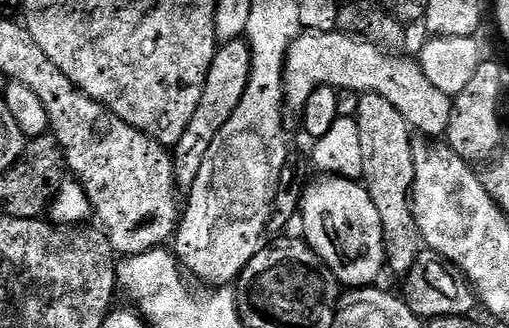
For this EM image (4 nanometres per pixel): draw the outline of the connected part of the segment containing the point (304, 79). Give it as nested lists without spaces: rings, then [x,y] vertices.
[[[343,29],[334,31],[309,31],[304,30],[295,39],[287,55],[287,72],[283,77],[285,90],[285,103],[295,113],[302,112],[304,106],[313,97],[313,93],[322,87],[333,87],[338,90],[357,90],[360,93],[370,93],[385,97],[391,105],[397,105],[405,121],[416,132],[421,131],[425,137],[443,137],[447,134],[447,126],[451,123],[453,110],[452,96],[446,95],[429,81],[423,72],[423,66],[418,61],[410,63],[407,59],[394,59],[394,54],[388,53],[378,43],[372,43],[366,37],[358,39],[355,35],[346,35]]]

